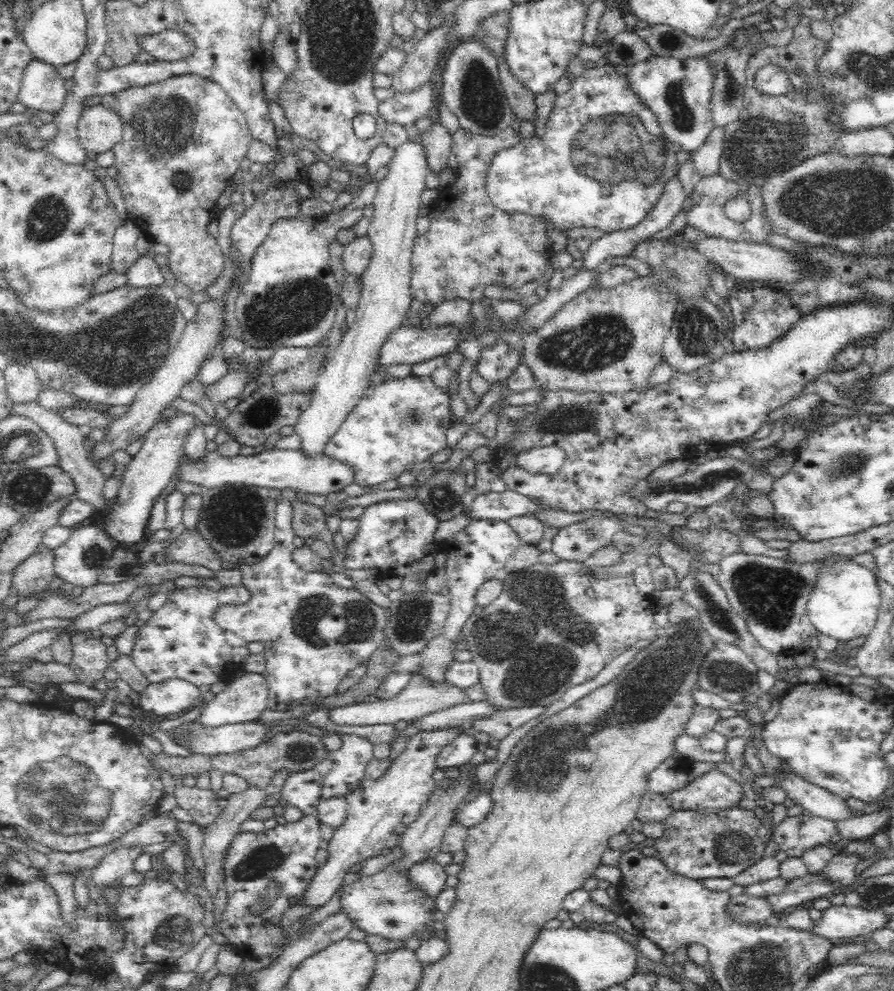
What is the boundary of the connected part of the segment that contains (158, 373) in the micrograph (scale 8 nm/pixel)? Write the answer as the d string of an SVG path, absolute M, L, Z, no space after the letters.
M210 298L210 300L205 299L197 305L198 310L196 310L194 318L186 322L178 345L166 356L164 364L155 370L152 378L145 385L141 385L135 399L129 404L130 408L109 424L103 432L102 440L94 441L91 449L87 451L87 459L92 464L111 459L116 450L125 451L132 442L144 439L158 422L160 412L179 397L180 389L195 379L195 374L202 362L221 345L222 330L226 324L225 302L222 302L221 299Z

